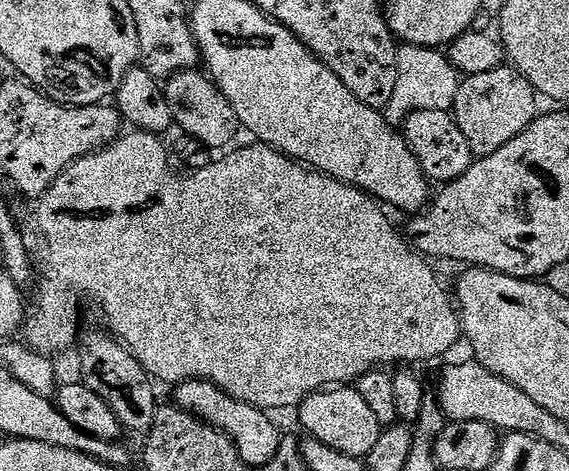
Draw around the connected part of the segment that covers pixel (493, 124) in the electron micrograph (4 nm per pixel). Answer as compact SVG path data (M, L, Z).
M503 66L496 70L487 70L485 74L472 74L465 77L459 83L452 115L454 121L460 126L464 138L468 138L468 146L472 146L475 157L481 158L496 154L500 146L508 146L512 138L524 134L524 130L528 130L530 123L539 115L538 103L540 97L528 82L528 78L524 78L524 74L520 74L513 66Z

